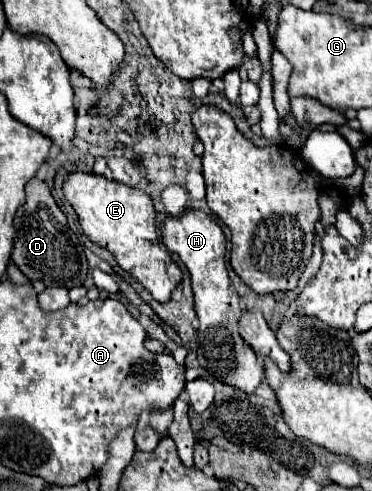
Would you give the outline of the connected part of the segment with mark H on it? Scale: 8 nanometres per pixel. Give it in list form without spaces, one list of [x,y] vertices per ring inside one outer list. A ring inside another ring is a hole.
[[[184,210],[180,216],[168,216],[162,222],[162,244],[180,256],[190,272],[194,310],[200,320],[198,328],[198,362],[216,380],[236,386],[248,394],[264,378],[264,368],[258,362],[256,352],[238,334],[238,320],[242,316],[240,298],[228,278],[226,270],[226,236],[222,228],[202,210]]]

